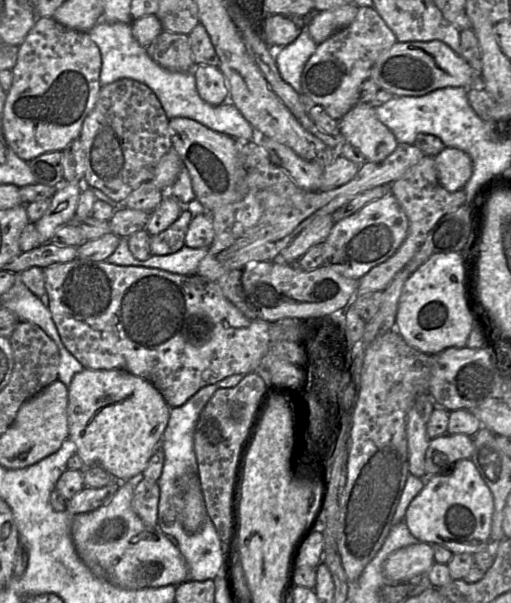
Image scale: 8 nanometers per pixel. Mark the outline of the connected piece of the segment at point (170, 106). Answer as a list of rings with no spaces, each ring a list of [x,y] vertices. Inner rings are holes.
[[[100,20],[88,31],[88,35],[100,50],[101,71],[99,80],[102,86],[122,78],[133,79],[145,84],[155,93],[168,119],[189,118],[238,141],[255,140],[256,130],[230,101],[217,106],[205,102],[197,92],[193,72],[172,72],[158,65],[149,57],[146,47],[141,46],[133,37],[131,25]]]

